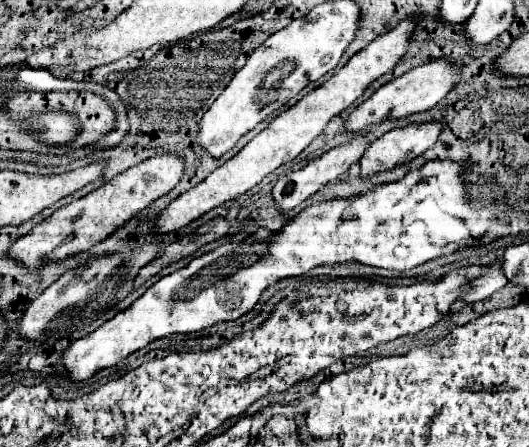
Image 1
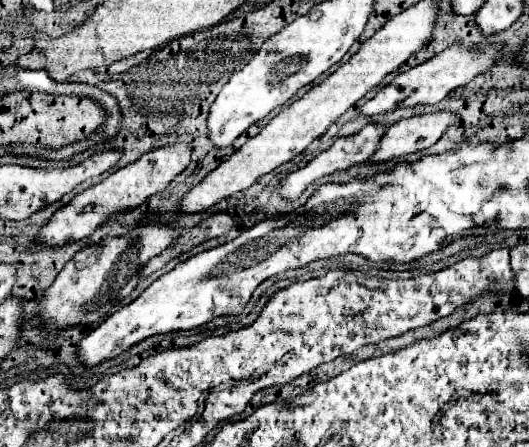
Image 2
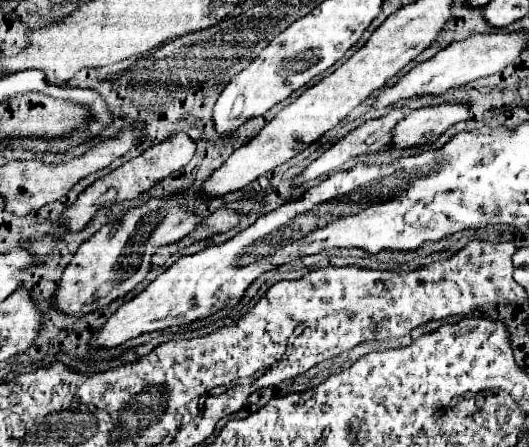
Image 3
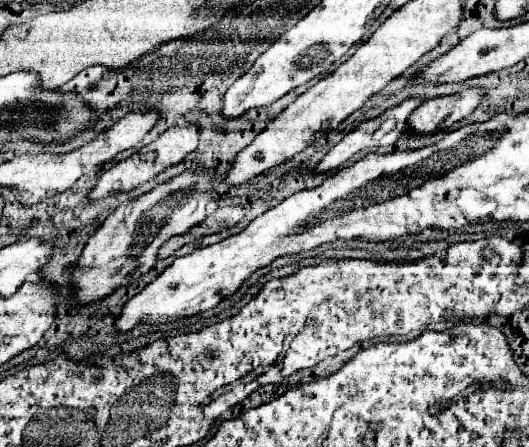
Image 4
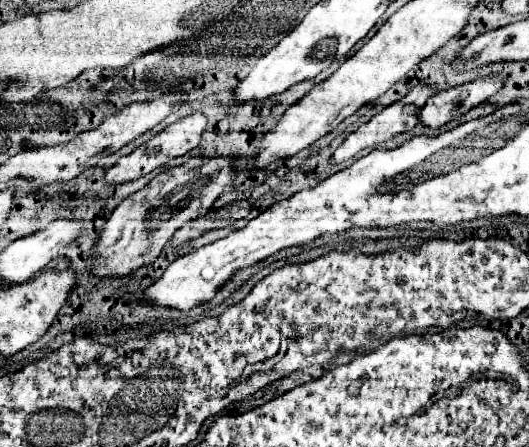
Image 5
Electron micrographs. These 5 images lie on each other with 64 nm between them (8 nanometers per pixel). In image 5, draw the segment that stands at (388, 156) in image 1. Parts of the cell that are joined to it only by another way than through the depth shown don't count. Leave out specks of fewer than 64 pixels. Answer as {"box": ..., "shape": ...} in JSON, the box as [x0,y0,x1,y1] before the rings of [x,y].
{"box":[420,78,502,128],"shape":[[[482,78],[474,80],[444,92],[436,92],[428,98],[424,108],[420,108],[420,122],[430,128],[440,128],[468,110],[480,106],[486,102],[492,94],[496,94],[502,88],[502,78]]]}

